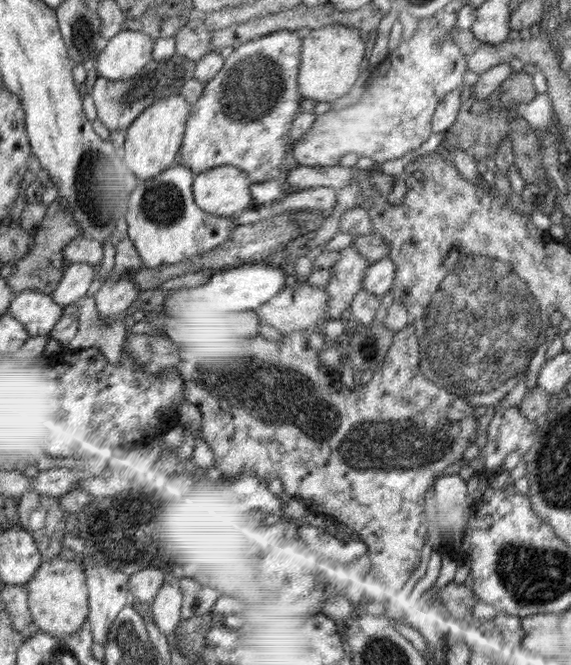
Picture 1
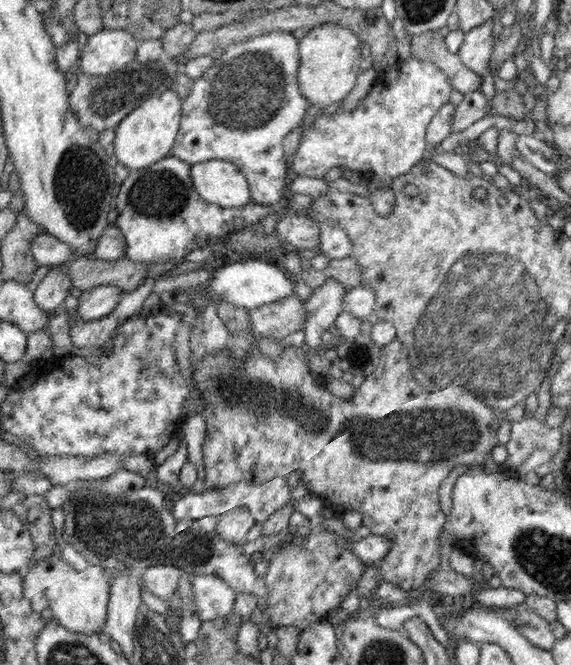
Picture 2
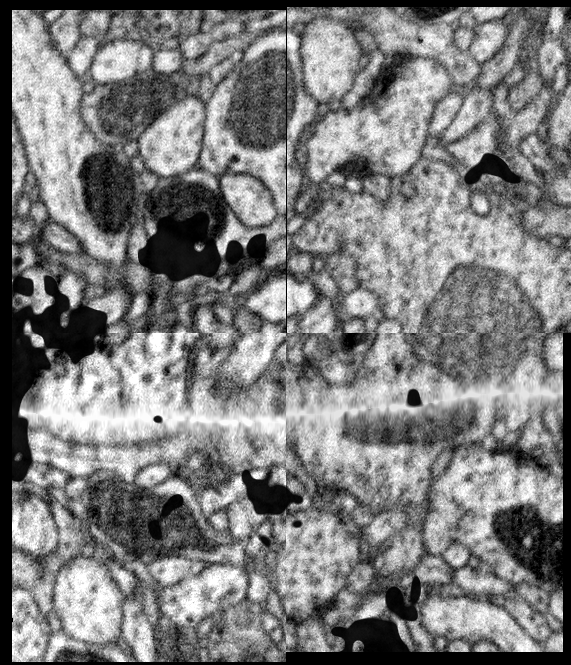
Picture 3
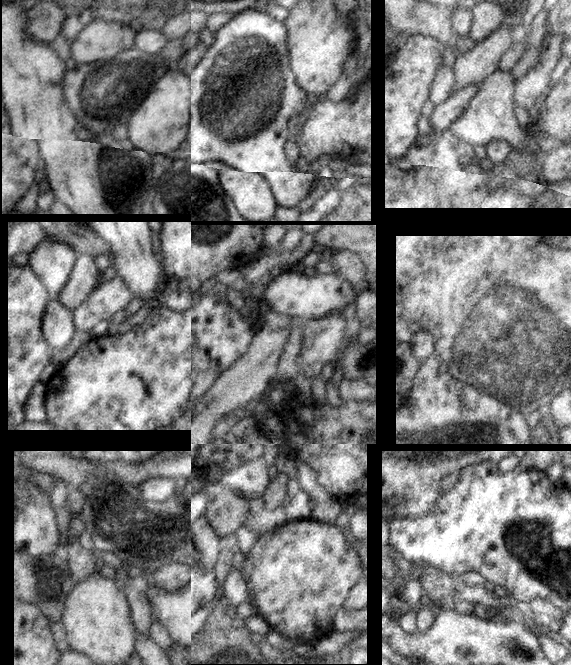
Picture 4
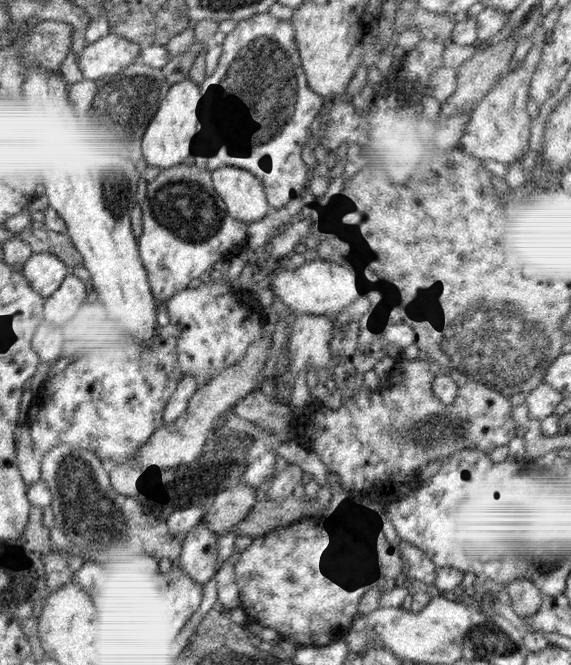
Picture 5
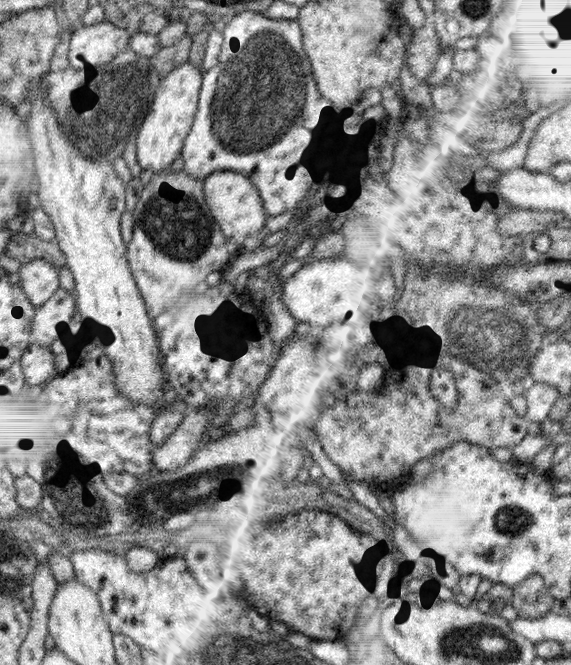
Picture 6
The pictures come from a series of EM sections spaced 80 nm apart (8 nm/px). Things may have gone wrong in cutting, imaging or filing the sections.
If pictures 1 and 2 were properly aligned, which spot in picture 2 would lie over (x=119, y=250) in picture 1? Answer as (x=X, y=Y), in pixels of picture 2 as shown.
(x=105, y=245)

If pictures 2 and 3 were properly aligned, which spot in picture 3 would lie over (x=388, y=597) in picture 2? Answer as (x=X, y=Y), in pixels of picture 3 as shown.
(x=376, y=589)

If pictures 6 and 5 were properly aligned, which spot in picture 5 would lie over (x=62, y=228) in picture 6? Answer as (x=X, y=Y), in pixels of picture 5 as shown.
(x=70, y=217)

